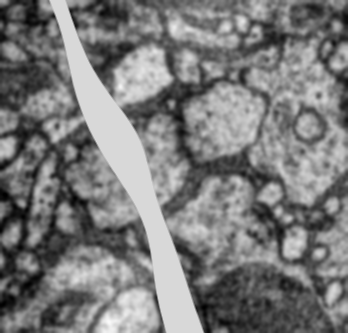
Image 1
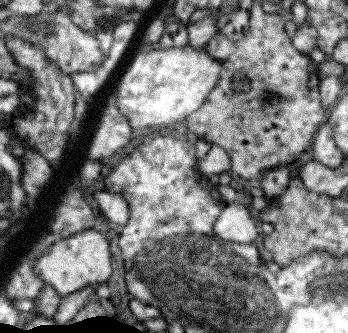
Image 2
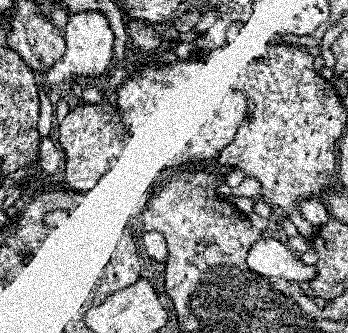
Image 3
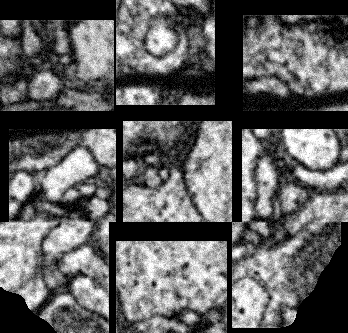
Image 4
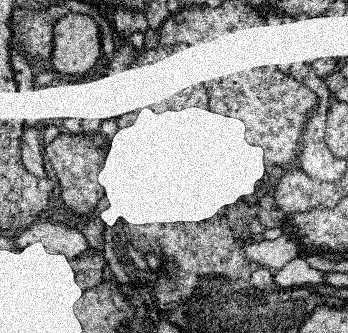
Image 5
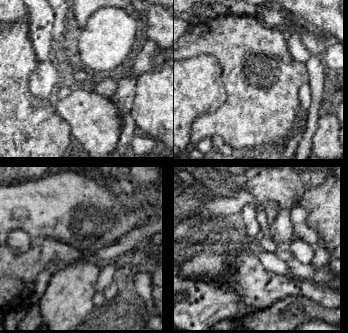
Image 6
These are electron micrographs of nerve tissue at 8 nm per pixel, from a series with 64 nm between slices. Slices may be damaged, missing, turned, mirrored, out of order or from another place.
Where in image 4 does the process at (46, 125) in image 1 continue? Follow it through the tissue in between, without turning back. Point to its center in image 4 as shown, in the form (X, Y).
(310, 140)

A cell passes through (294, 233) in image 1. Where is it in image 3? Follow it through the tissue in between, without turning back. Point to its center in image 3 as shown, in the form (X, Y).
(273, 259)

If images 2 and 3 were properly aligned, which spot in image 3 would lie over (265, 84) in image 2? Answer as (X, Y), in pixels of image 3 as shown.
(290, 106)

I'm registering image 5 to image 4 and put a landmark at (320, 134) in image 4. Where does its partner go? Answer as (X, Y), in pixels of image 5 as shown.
(69, 35)

